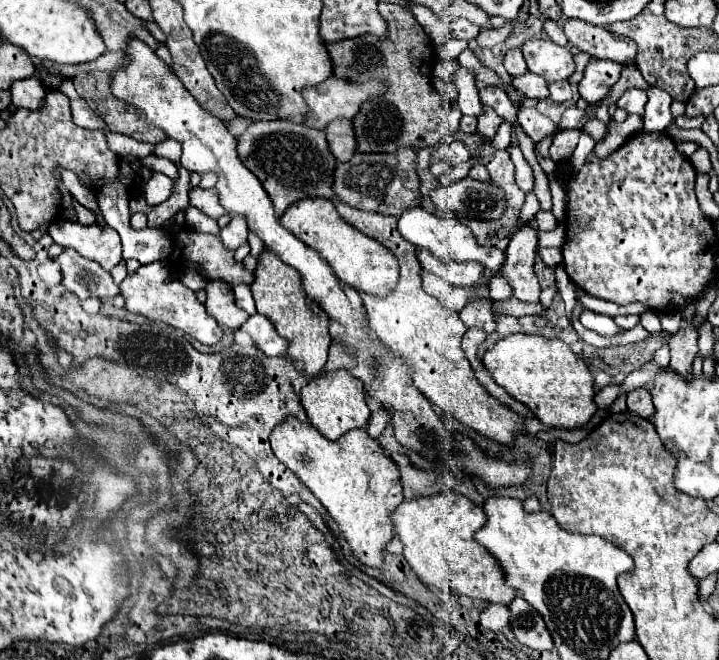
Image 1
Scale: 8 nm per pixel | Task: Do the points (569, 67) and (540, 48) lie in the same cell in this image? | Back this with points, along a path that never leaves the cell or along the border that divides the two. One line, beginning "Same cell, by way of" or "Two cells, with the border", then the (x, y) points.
Same cell, by way of (556, 63)

